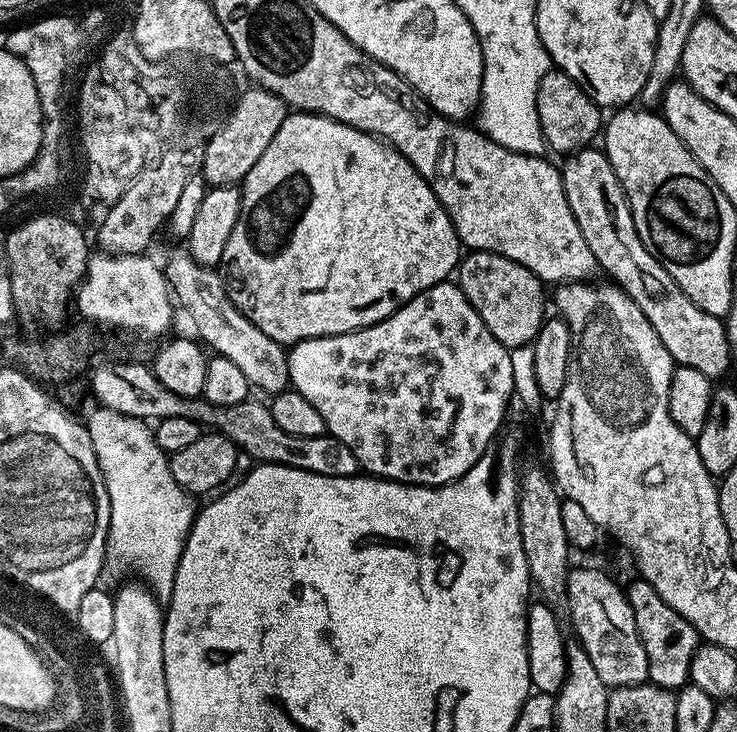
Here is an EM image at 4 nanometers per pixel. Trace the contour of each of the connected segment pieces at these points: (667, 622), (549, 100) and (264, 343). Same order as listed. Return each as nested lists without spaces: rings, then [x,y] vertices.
[[[636,578],[632,585],[627,585],[626,591],[630,610],[634,610],[634,626],[638,626],[638,634],[646,650],[648,680],[666,689],[683,688],[689,683],[692,660],[696,656],[696,649],[702,643],[699,634],[694,630],[694,626],[690,626],[690,622],[686,622],[686,618],[682,618],[682,614],[678,614],[678,610],[662,602],[658,590],[654,590],[650,582]]]
[[[549,70],[538,82],[538,122],[542,126],[544,143],[549,149],[563,154],[579,152],[580,149],[589,147],[592,140],[601,135],[602,132],[602,109],[595,104],[592,99],[570,78],[565,72],[559,70]]]
[[[188,251],[176,252],[168,261],[163,261],[164,276],[175,303],[184,307],[190,323],[196,327],[195,335],[205,340],[215,355],[230,358],[242,374],[246,374],[246,382],[253,389],[267,394],[283,392],[289,387],[288,353],[285,345],[274,342],[274,338],[266,338],[254,322],[250,322],[228,297],[224,289],[221,273],[216,268],[204,268]]]

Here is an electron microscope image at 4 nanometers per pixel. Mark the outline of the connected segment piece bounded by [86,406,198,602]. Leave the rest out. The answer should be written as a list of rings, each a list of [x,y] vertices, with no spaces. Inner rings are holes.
[[[96,406],[93,409],[88,420],[86,419],[86,427],[110,498],[107,567],[137,572],[141,576],[137,577],[152,589],[153,596],[161,602],[167,602],[172,597],[174,574],[178,570],[178,562],[188,532],[192,529],[192,521],[196,519],[197,505],[192,505],[193,497],[182,491],[178,482],[174,482],[174,474],[168,465],[169,457],[156,445],[156,439],[145,421],[126,414],[118,414],[103,406]]]

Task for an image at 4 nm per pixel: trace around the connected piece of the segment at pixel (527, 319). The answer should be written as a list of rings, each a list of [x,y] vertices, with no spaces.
[[[469,251],[458,265],[458,283],[462,294],[478,310],[486,330],[508,349],[531,345],[546,319],[545,285],[526,266],[493,252]]]

